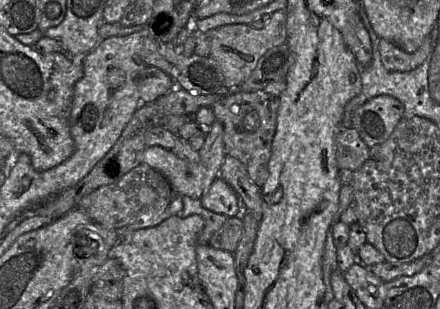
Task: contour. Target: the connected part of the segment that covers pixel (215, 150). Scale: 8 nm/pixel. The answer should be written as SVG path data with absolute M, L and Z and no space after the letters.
M215 121L208 129L204 146L198 151L200 160L197 163L187 162L177 157L173 151L161 146L146 147L142 163L160 172L170 183L172 190L182 196L200 199L213 181L219 177L225 159L224 128L221 122Z

